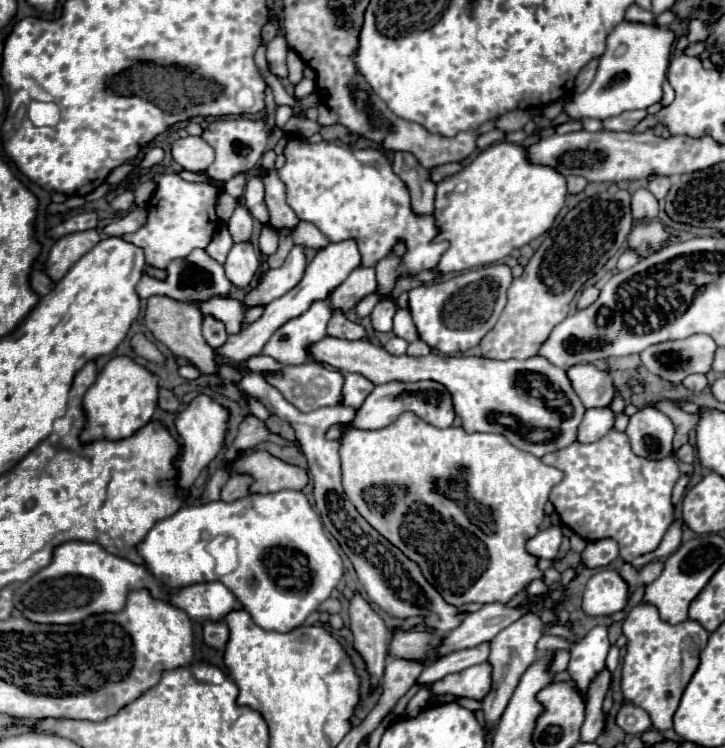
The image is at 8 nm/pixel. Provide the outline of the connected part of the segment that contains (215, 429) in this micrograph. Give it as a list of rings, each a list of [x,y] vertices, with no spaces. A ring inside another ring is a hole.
[[[208,395],[194,397],[188,403],[188,407],[178,415],[176,431],[182,437],[182,455],[178,457],[176,467],[180,471],[180,487],[184,489],[192,487],[200,471],[218,455],[218,451],[224,445],[226,433],[228,433],[228,419],[230,419],[230,411]]]

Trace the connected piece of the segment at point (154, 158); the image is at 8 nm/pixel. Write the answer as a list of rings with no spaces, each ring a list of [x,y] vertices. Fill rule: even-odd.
[[[154,147],[154,149],[150,149],[150,151],[144,155],[144,159],[140,161],[140,167],[150,169],[150,167],[158,165],[158,163],[162,161],[162,157],[164,157],[164,151],[162,151],[160,147]]]

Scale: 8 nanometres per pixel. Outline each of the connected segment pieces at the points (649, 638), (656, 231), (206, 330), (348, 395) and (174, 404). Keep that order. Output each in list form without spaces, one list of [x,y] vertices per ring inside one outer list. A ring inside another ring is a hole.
[[[640,603],[626,615],[624,635],[628,637],[628,651],[622,663],[622,693],[624,701],[642,707],[650,719],[652,727],[658,731],[672,729],[672,715],[678,709],[684,687],[694,675],[700,649],[708,643],[708,631],[696,621],[682,621],[670,625],[658,617],[654,605]]]
[[[642,221],[628,237],[628,247],[636,249],[640,257],[646,257],[648,245],[658,251],[662,241],[670,239],[668,231],[664,231],[664,225],[660,221]]]
[[[204,317],[204,325],[202,325],[202,333],[208,341],[208,345],[212,349],[218,349],[218,345],[222,345],[226,341],[226,331],[224,325],[220,321],[214,321],[212,317]]]
[[[342,373],[342,377],[344,377],[342,405],[358,407],[366,399],[366,393],[370,393],[374,383],[370,383],[366,377],[362,377],[358,373]]]
[[[160,389],[158,405],[160,405],[160,409],[164,409],[164,411],[172,411],[172,413],[176,413],[178,407],[180,407],[180,401],[178,401],[178,397],[176,397],[170,389]]]

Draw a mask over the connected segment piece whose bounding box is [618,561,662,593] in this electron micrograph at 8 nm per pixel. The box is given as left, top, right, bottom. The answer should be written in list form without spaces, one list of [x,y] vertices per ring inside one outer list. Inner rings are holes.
[[[652,561],[652,563],[644,565],[644,567],[640,567],[640,569],[636,569],[630,563],[622,563],[620,569],[618,569],[618,573],[626,581],[630,593],[634,593],[636,589],[652,583],[660,575],[660,571],[662,571],[662,563],[660,561]]]

